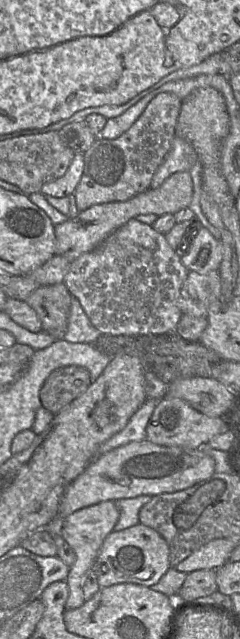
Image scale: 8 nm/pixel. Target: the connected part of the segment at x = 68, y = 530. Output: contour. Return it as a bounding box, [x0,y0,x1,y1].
[60,501,119,610]

